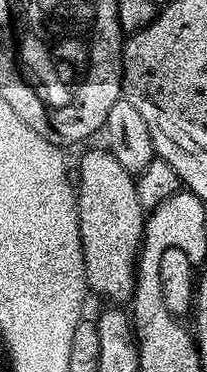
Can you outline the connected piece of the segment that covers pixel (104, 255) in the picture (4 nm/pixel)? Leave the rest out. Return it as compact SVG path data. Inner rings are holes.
M105 148L90 150L78 162L76 174L78 196L78 223L80 240L86 261L86 277L91 287L96 286L108 298L127 299L133 289L136 274L136 253L140 246L144 229L144 208L138 199L138 190L131 171L126 170Z

